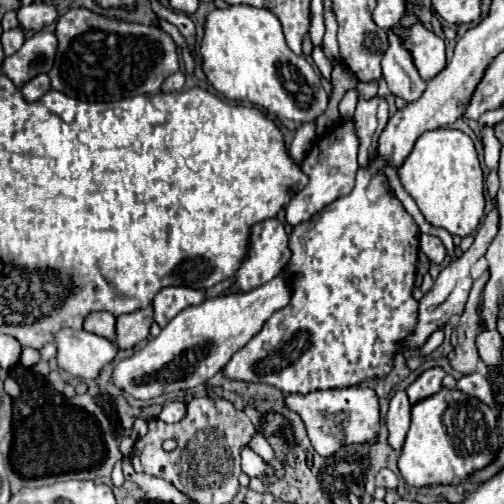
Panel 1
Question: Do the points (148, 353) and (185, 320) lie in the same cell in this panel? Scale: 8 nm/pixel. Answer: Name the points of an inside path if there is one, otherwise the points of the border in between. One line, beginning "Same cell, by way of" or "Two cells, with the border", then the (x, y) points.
Same cell, by way of (174, 345)

